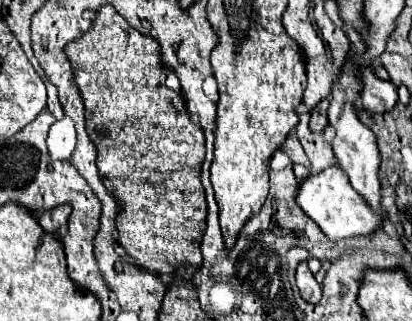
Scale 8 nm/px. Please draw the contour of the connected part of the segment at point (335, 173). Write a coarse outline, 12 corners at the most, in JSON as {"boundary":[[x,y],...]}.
{"boundary":[[338,167],[306,177],[296,203],[332,241],[384,221]]}

